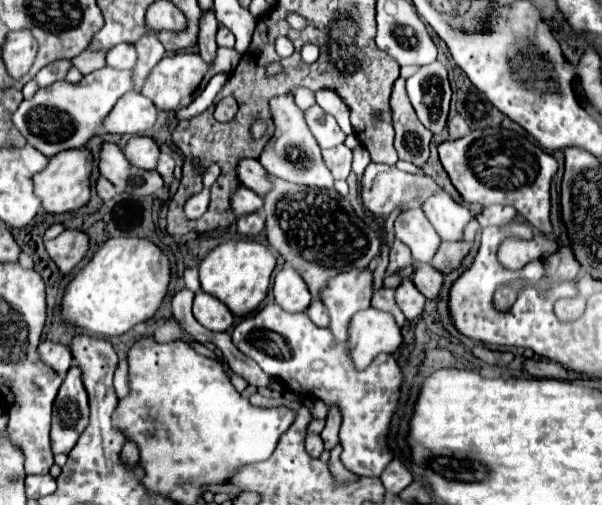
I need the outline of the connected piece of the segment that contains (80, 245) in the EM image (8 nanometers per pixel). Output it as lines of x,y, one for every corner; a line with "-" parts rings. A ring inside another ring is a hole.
64,230
60,236
46,240
44,246
60,272
70,274
86,256
90,248
90,238
82,230

